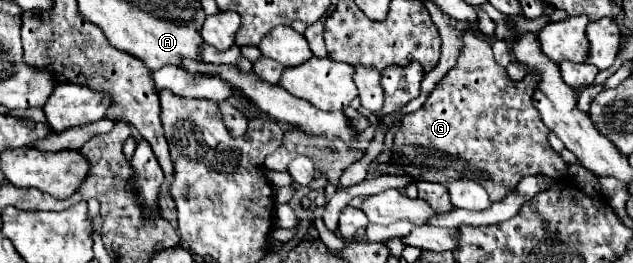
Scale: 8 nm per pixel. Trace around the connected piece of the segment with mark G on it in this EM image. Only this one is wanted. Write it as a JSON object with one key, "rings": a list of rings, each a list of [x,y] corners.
{"rings":[[[462,32],[462,42],[464,44],[460,48],[456,66],[436,84],[420,110],[402,118],[402,128],[394,138],[394,152],[400,154],[402,146],[412,144],[466,160],[470,166],[488,172],[490,178],[482,186],[488,190],[492,202],[502,200],[506,196],[506,190],[514,188],[524,176],[544,174],[550,178],[564,178],[568,166],[562,156],[550,148],[546,140],[550,130],[546,128],[546,124],[542,124],[542,118],[534,108],[532,94],[538,86],[538,74],[526,74],[520,82],[514,82],[510,80],[506,68],[498,66],[498,62],[494,60],[492,46],[486,44],[486,40],[480,40],[472,32]]]}

